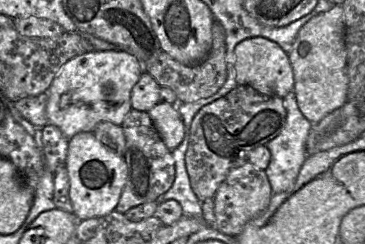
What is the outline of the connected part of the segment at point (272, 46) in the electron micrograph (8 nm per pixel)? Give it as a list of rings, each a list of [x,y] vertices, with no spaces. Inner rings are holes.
[[[251,37],[235,47],[235,78],[240,86],[250,86],[261,94],[285,98],[294,88],[294,76],[288,54],[275,42]]]

